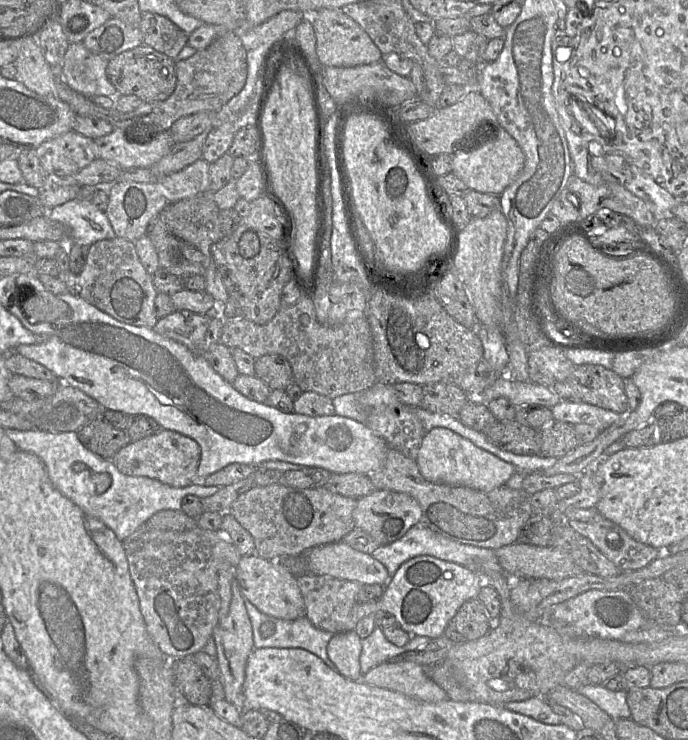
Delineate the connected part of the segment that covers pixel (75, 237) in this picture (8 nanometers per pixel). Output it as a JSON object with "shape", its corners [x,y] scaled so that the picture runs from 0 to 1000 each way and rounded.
{"shape":[[[102,270],[68,284],[68,293],[94,307],[102,327],[119,332],[170,320],[154,288],[132,272]]]}

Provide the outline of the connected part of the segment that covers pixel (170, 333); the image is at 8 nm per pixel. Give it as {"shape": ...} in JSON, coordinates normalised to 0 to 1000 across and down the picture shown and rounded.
{"shape":[[[254,419],[230,431],[224,446],[240,457],[266,465],[281,477],[299,481],[298,451],[308,426]]]}

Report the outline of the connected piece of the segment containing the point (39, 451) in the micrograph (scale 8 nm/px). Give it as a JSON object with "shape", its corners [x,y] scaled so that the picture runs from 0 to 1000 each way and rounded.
{"shape":[[[7,580],[9,588],[25,603],[26,608],[47,612],[64,626],[77,655],[96,673],[113,684],[122,693],[150,705],[177,732],[215,701],[234,689],[263,689],[265,674],[272,669],[301,673],[313,668],[315,657],[295,657],[279,653],[267,658],[250,658],[230,649],[209,643],[190,643],[174,638],[161,622],[151,620],[128,608],[116,597],[112,584],[76,585],[60,581]]]}

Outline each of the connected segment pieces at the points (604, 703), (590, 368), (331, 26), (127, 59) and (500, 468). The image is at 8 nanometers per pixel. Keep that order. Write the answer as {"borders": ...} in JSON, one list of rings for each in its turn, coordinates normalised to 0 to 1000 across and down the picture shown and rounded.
{"borders":[[[[849,924],[831,931],[852,942],[892,973],[917,972],[908,932],[888,934],[879,926]]],[[[874,493],[837,495],[823,514],[850,545],[910,559],[914,553],[907,512]]],[[[471,11],[448,22],[459,49],[462,81],[469,91],[513,91],[555,81],[555,72],[536,47],[494,12]]],[[[206,59],[158,81],[154,91],[158,109],[176,128],[195,128],[208,138],[237,136],[254,122],[254,81]]],[[[641,577],[619,584],[605,624],[610,639],[624,651],[676,657],[703,665],[733,655],[751,638],[744,627],[693,604],[661,584]]]]}

